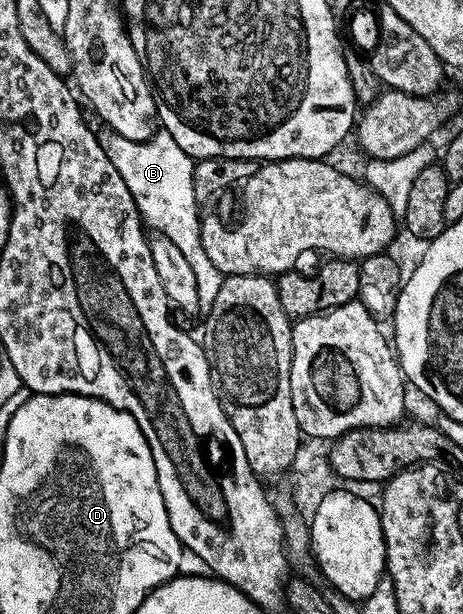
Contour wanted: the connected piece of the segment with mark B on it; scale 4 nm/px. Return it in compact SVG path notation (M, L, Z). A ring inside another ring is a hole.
M163 130L152 133L149 140L131 140L122 138L118 133L109 131L108 137L103 137L102 143L112 165L122 174L130 194L136 199L136 209L140 211L141 221L149 229L159 235L170 238L182 254L186 254L186 262L194 269L194 278L200 283L200 299L205 305L212 304L218 298L222 274L206 258L206 250L202 250L200 237L200 222L202 211L196 205L198 193L194 186L194 161L187 156ZM152 227L152 228L151 228Z

